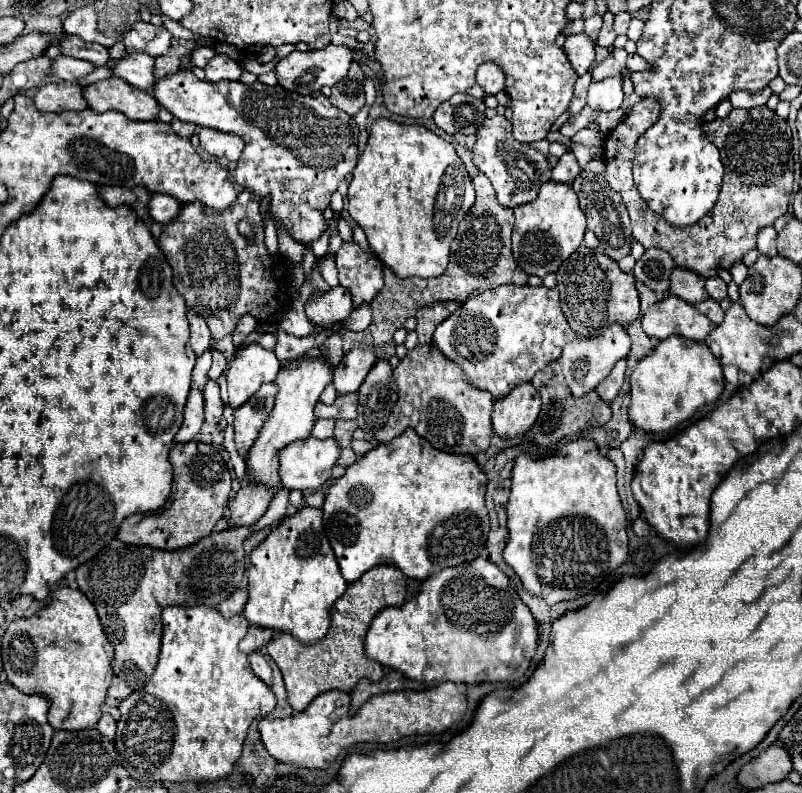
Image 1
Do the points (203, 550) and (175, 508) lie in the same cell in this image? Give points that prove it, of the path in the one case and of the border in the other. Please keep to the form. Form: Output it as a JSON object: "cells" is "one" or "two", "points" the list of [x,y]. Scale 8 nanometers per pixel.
{"cells":"two","points":[[115,538],[130,545],[175,551],[176,549],[195,545],[213,532]]}

